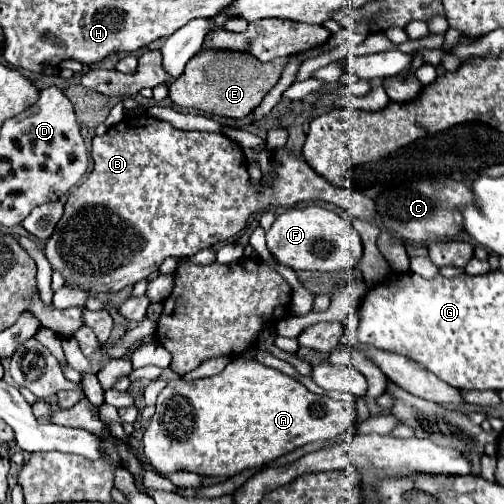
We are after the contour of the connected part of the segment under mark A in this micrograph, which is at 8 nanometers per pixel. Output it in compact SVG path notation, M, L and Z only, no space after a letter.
M239 357L233 359L219 375L197 381L169 381L157 397L157 411L143 435L145 457L159 473L193 471L207 477L233 477L243 469L263 467L307 443L333 439L349 431L355 425L357 415L359 413L353 403L315 395L297 379L253 359Z

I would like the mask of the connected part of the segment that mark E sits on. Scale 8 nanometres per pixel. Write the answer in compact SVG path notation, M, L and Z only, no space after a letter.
M201 49L185 67L185 73L169 83L169 97L175 105L185 109L197 109L211 115L243 119L247 117L267 95L267 91L279 81L289 57L279 57L269 63L261 63L251 53L235 53L221 49Z

